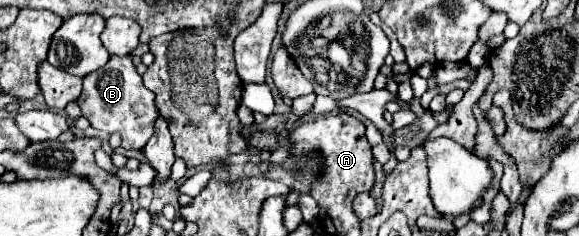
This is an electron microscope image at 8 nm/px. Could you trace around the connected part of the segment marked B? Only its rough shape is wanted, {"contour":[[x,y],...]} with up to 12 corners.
{"contour":[[131,56],[83,78],[91,128],[141,150],[159,118]]}

